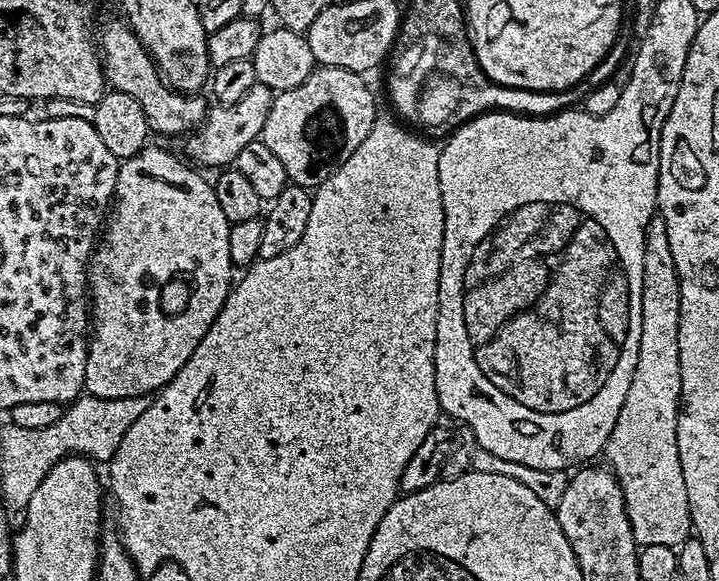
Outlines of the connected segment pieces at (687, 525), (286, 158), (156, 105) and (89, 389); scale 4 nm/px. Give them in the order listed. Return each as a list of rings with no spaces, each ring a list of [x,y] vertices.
[[[658,214],[652,217],[644,239],[642,254],[642,339],[638,341],[638,366],[634,366],[634,378],[630,378],[630,390],[626,390],[626,402],[618,410],[618,422],[610,430],[608,444],[603,455],[608,456],[610,471],[622,486],[630,526],[640,546],[670,546],[676,548],[689,539],[693,531],[686,482],[682,479],[682,462],[678,458],[676,427],[682,407],[682,366],[678,354],[678,330],[680,329],[680,279],[674,266],[674,254],[670,254],[670,237],[666,235],[666,222]]]
[[[317,66],[312,71],[310,78],[302,82],[302,86],[294,86],[294,90],[277,92],[272,98],[270,118],[266,118],[266,126],[260,131],[260,139],[266,146],[270,146],[272,153],[286,166],[289,181],[309,190],[315,190],[358,146],[362,146],[362,138],[370,134],[370,126],[376,120],[376,96],[368,89],[368,84],[363,75],[341,68],[326,68]]]
[[[117,18],[117,20],[110,21],[101,32],[99,29],[98,48],[102,53],[107,83],[117,92],[130,94],[130,98],[134,98],[134,102],[138,102],[138,106],[142,106],[142,114],[146,114],[146,122],[153,133],[161,132],[164,136],[182,135],[181,137],[183,137],[185,134],[195,132],[204,123],[204,119],[208,116],[209,101],[200,100],[204,98],[189,98],[185,93],[176,91],[175,88],[165,82],[156,68],[152,56],[142,46],[142,42],[132,33],[131,28],[123,19]]]
[[[146,146],[129,160],[123,161],[116,179],[116,195],[110,205],[110,215],[102,228],[102,235],[93,251],[92,259],[88,262],[88,291],[90,293],[90,343],[86,358],[86,378],[84,392],[89,396],[104,399],[126,398],[127,396],[147,396],[155,394],[175,378],[178,370],[186,366],[190,354],[198,350],[198,342],[210,330],[214,318],[224,308],[228,293],[234,283],[234,265],[230,258],[230,230],[226,214],[222,214],[222,206],[218,206],[215,187],[208,184],[195,172],[197,169],[191,163],[179,160],[172,152],[164,148]]]

